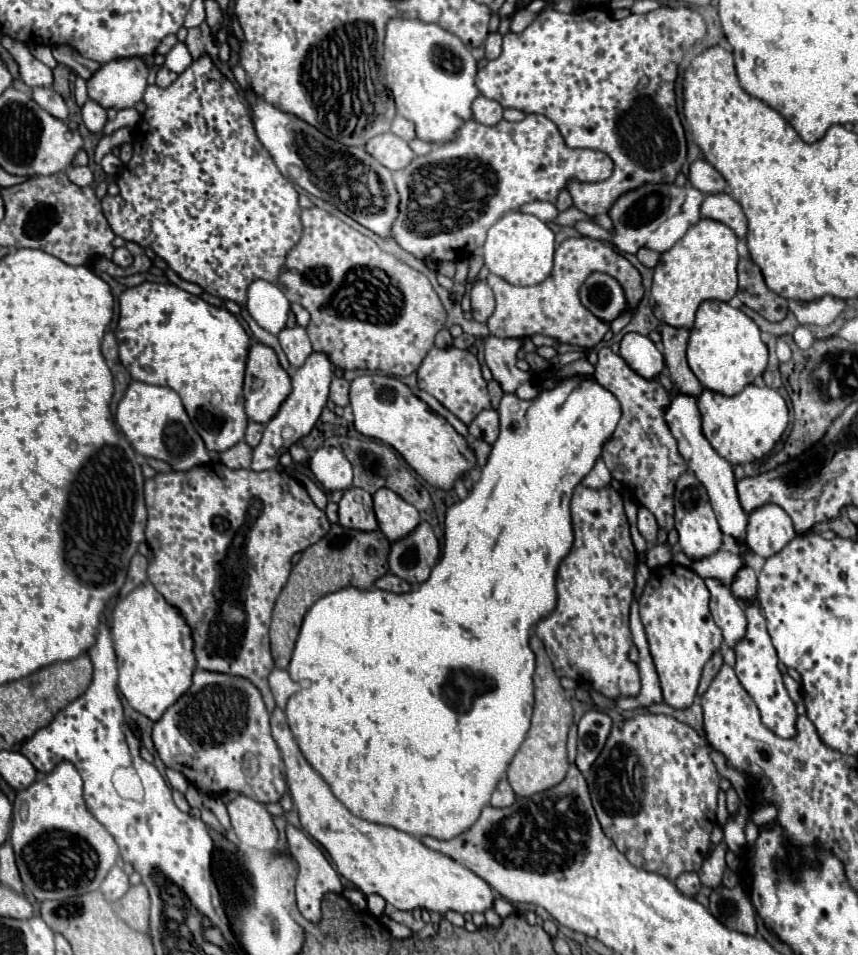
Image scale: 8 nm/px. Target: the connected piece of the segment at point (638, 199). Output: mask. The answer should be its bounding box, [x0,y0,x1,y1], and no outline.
[609,183,703,255]

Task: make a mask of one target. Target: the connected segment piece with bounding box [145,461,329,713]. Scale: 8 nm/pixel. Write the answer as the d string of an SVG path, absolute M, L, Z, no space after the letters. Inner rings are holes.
M219 461L185 473L157 473L153 479L145 479L145 505L149 513L145 537L157 539L159 543L147 575L155 589L177 607L191 625L199 669L249 679L261 691L271 713L275 709L267 683L267 677L275 667L269 649L271 611L277 595L287 583L293 555L303 553L327 535L329 521L325 513L315 507L307 489L285 471L231 471Z

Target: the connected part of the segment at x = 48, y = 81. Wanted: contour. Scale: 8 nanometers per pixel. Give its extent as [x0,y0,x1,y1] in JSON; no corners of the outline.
[1,37,53,87]

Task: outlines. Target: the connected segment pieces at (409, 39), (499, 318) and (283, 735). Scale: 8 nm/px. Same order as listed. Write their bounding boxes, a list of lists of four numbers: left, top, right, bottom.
[[383,17,479,143],[487,237,643,347],[271,709,495,915]]

